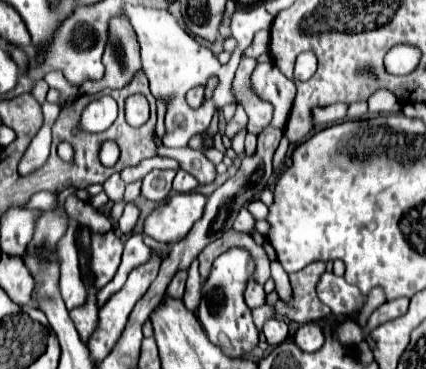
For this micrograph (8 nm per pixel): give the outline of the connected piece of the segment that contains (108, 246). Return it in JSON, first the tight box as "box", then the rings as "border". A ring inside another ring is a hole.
{"box":[91,232,123,288],"border":[[[107,232],[105,236],[91,236],[91,270],[95,274],[97,288],[103,288],[115,276],[121,262],[121,254],[123,242],[113,232]]]}

